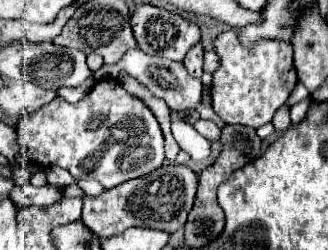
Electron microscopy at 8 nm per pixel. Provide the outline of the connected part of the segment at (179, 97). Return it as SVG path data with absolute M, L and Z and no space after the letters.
M133 48L133 50L127 50L127 52L125 52L125 56L121 58L121 62L117 62L117 64L113 64L113 66L101 66L101 68L95 72L95 78L97 78L97 80L105 80L105 78L119 80L121 70L127 72L129 76L133 76L139 84L143 84L153 96L163 98L171 110L187 110L187 108L193 108L193 110L199 110L202 119L215 122L219 128L225 125L223 120L214 112L211 105L201 104L201 90L203 90L203 84L201 84L199 78L193 78L193 76L185 70L185 64L183 64L183 62L169 62L167 58L157 58L157 56L153 56L153 54L145 54L141 48Z

